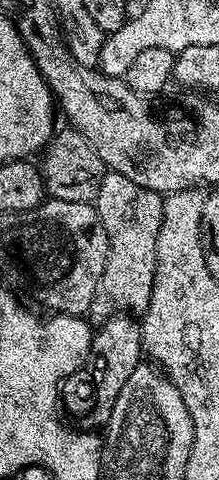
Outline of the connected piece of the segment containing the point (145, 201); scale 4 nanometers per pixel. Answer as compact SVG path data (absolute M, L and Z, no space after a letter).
M108 171L100 182L93 207L107 235L107 261L91 303L90 315L106 318L122 312L142 313L151 297L155 277L163 196L153 190L145 190L145 186L137 186L137 182L129 182L125 174Z

